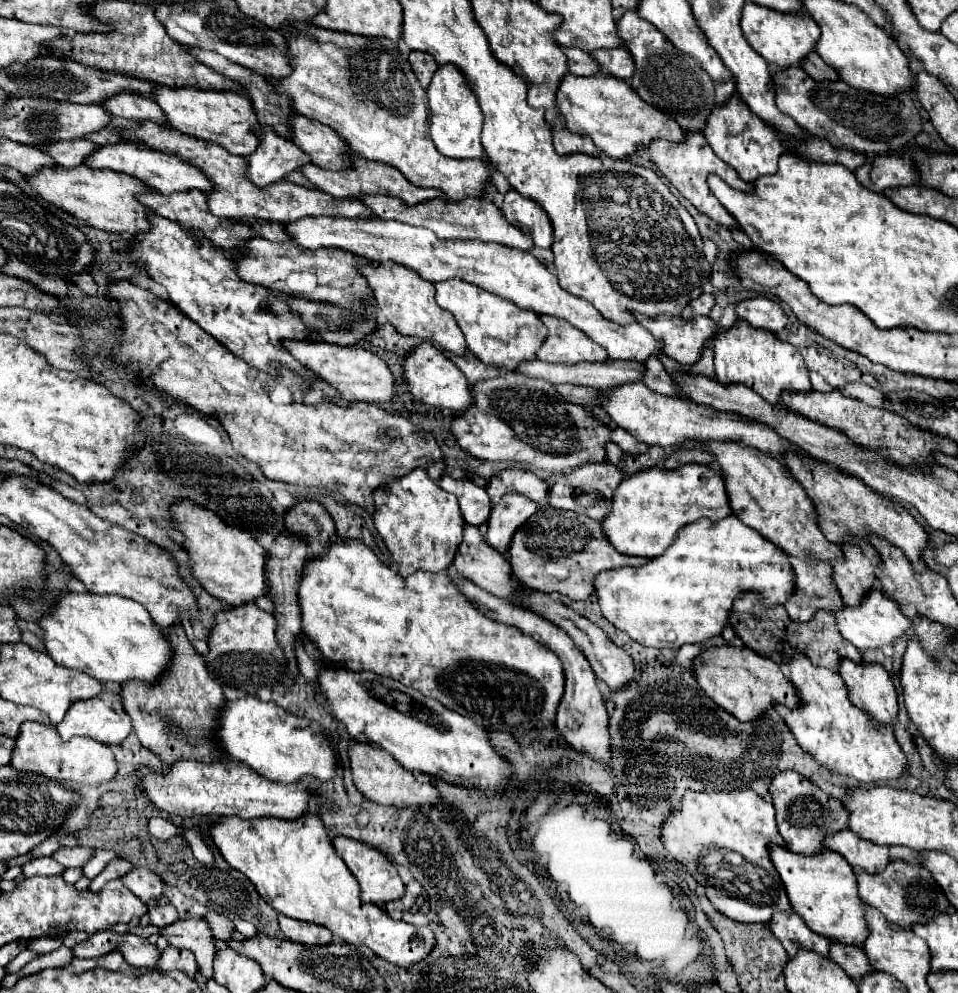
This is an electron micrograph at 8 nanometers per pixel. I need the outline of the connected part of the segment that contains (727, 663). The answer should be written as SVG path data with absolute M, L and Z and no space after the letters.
M722 645L722 647L708 647L704 649L694 661L692 661L694 677L702 691L724 711L734 715L738 721L752 721L760 713L764 713L770 705L786 705L796 707L798 695L784 677L780 663L772 657L760 655L750 647L734 647L734 645Z

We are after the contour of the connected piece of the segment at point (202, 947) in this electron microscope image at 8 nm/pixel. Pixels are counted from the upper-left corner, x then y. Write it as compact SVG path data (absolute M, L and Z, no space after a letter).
M180 919L170 927L162 927L160 933L168 945L178 949L188 949L196 955L198 969L204 977L212 977L212 959L216 953L214 937L210 933L210 927L202 919Z

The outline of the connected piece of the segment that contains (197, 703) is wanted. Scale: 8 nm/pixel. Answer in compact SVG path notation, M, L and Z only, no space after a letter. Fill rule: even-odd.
M182 625L166 629L164 637L166 641L170 641L170 647L174 649L170 669L166 669L166 675L162 675L162 681L158 681L158 685L142 685L140 681L126 681L126 685L120 685L122 705L126 713L132 717L134 731L138 733L142 745L154 749L164 763L172 765L182 757L198 761L218 761L222 751L214 741L214 721L218 721L218 713L224 703L222 689L208 675L202 655L190 645ZM166 721L182 725L184 731L180 735L166 735Z

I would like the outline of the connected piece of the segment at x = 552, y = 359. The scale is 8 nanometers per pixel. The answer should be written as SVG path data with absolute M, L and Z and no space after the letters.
M540 315L542 323L548 329L548 337L538 349L538 359L548 363L578 363L578 361L606 361L606 351L600 345L594 345L590 337L582 335L568 321Z

